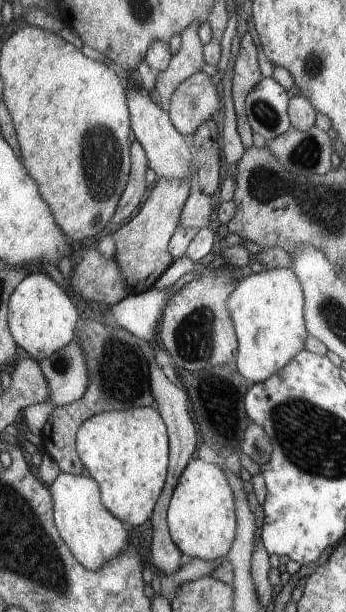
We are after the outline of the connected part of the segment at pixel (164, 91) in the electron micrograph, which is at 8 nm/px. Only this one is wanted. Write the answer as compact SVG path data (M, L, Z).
M198 22L191 23L179 34L181 38L180 48L174 56L170 57L167 67L156 73L155 90L160 96L159 107L167 112L169 100L176 87L190 75L200 71L203 59L203 45L196 35Z

